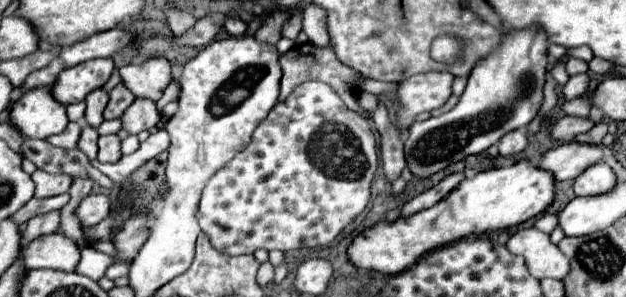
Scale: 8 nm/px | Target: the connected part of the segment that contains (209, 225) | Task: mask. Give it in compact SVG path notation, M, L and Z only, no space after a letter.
M306 81L306 83L298 85L286 101L274 105L274 109L268 113L268 117L252 133L250 145L242 153L238 153L228 165L224 165L222 171L218 171L218 175L214 175L208 181L208 185L204 187L202 199L200 199L198 221L200 221L202 231L210 237L210 243L214 245L214 249L218 249L220 253L226 253L226 255L244 255L244 253L254 253L256 249L266 249L266 251L278 249L278 251L286 253L286 251L302 249L302 247L324 247L324 245L332 243L338 237L338 233L356 215L360 215L364 211L364 207L368 205L368 201L370 201L370 183L372 183L372 177L376 173L376 167L378 167L376 139L374 139L374 133L370 129L368 119L364 119L360 113L350 111L330 85L326 85L322 81Z

